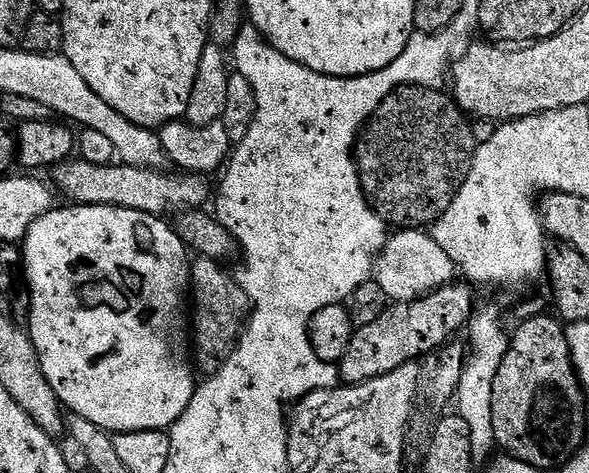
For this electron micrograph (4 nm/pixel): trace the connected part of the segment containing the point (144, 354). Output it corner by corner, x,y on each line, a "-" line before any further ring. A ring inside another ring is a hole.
88,204
67,207
71,208
52,207
50,212
37,218
37,222
29,226
26,236
21,241
22,271
27,272
27,288
31,291
29,331
33,346
39,355
41,370
49,386
53,386
59,403
70,415
89,418
93,426
101,426
106,432
116,434
170,429
171,425
177,422
177,418
185,414
185,406
189,406
197,387
197,379
195,380
197,372
193,367
193,336
189,331
189,281
191,278
189,259
187,260
189,249
166,219
150,216
147,212

